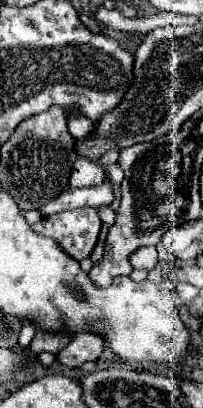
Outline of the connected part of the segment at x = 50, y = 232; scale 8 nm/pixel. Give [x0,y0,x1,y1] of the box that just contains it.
[32,207,102,261]

